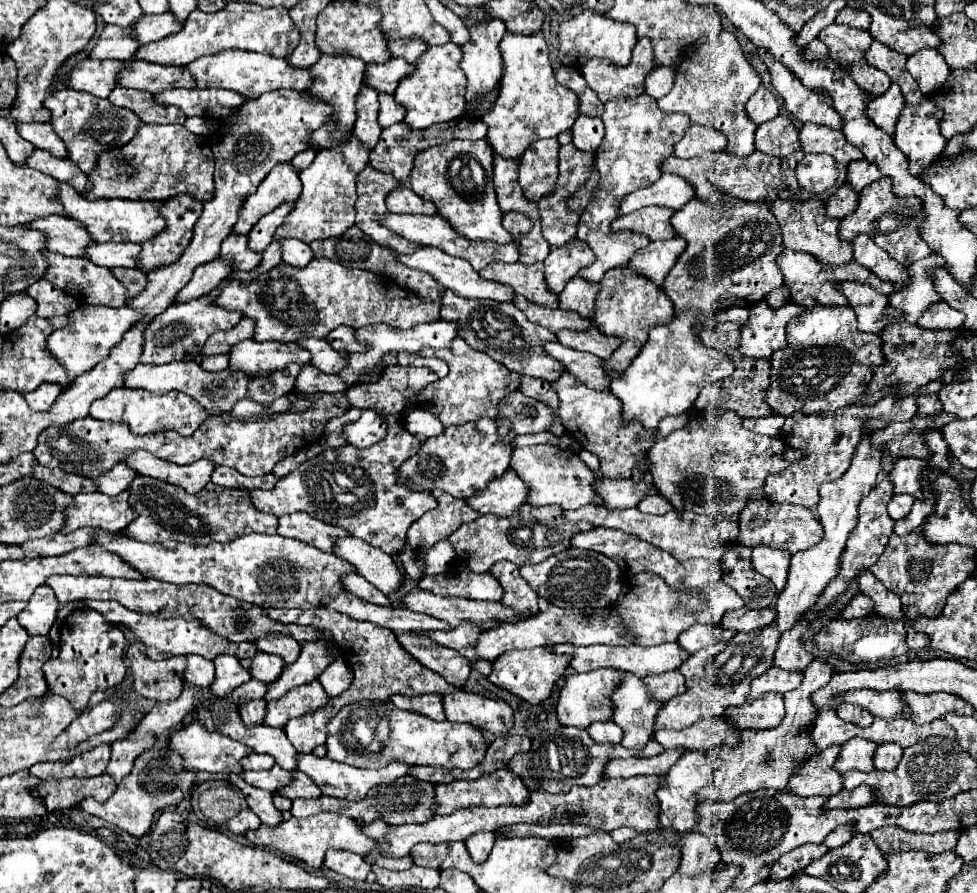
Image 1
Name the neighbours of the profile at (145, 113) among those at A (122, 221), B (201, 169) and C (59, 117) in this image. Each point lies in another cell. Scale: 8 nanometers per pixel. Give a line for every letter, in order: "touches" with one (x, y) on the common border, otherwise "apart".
A: apart
B: touches (162, 123)
C: touches (125, 108)

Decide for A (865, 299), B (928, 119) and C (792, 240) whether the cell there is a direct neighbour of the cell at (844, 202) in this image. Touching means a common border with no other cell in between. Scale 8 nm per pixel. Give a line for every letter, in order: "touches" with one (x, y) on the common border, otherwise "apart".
A: apart
B: apart
C: touches (828, 214)

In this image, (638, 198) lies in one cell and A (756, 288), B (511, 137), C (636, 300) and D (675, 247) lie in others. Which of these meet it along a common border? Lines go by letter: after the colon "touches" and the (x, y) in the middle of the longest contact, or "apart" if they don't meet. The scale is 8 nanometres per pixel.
A: touches (684, 206)
B: apart
C: apart
D: apart

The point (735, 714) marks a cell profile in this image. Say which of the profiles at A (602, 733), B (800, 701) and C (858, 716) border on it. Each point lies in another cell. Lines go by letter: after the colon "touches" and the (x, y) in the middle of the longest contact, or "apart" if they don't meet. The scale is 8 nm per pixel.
A: apart
B: touches (773, 726)
C: apart

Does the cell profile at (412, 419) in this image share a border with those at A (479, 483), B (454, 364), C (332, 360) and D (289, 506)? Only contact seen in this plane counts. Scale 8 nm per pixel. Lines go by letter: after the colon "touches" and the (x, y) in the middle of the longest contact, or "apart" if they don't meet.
A: touches (433, 435)
B: touches (432, 414)
C: apart
D: touches (409, 430)

